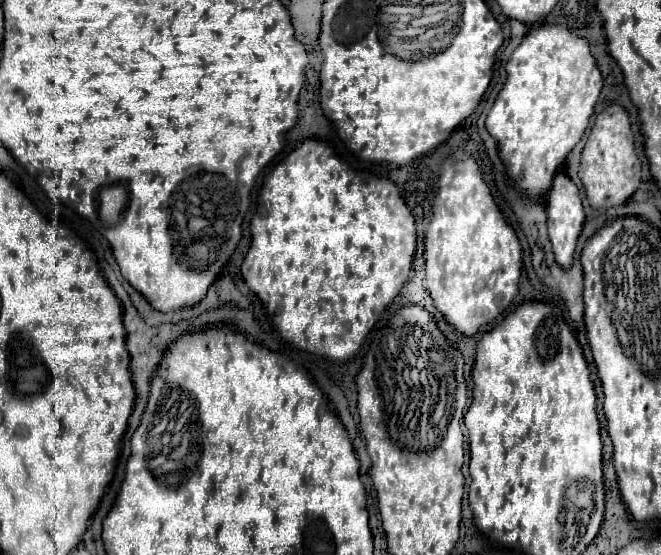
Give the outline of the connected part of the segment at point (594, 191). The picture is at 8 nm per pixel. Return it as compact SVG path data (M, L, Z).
M609 106L603 110L589 132L587 144L581 152L579 162L579 178L585 186L587 200L591 208L611 208L629 200L629 196L639 188L641 182L641 160L635 152L633 132L629 124L629 116L621 106Z

